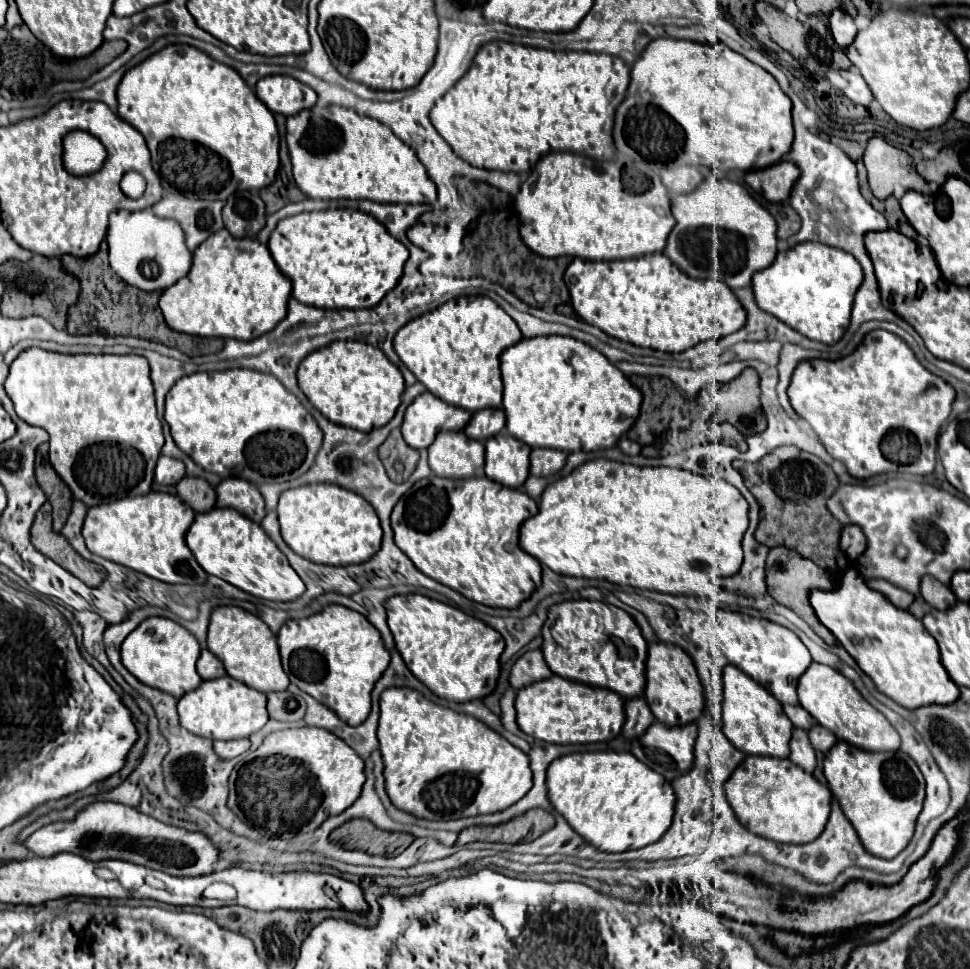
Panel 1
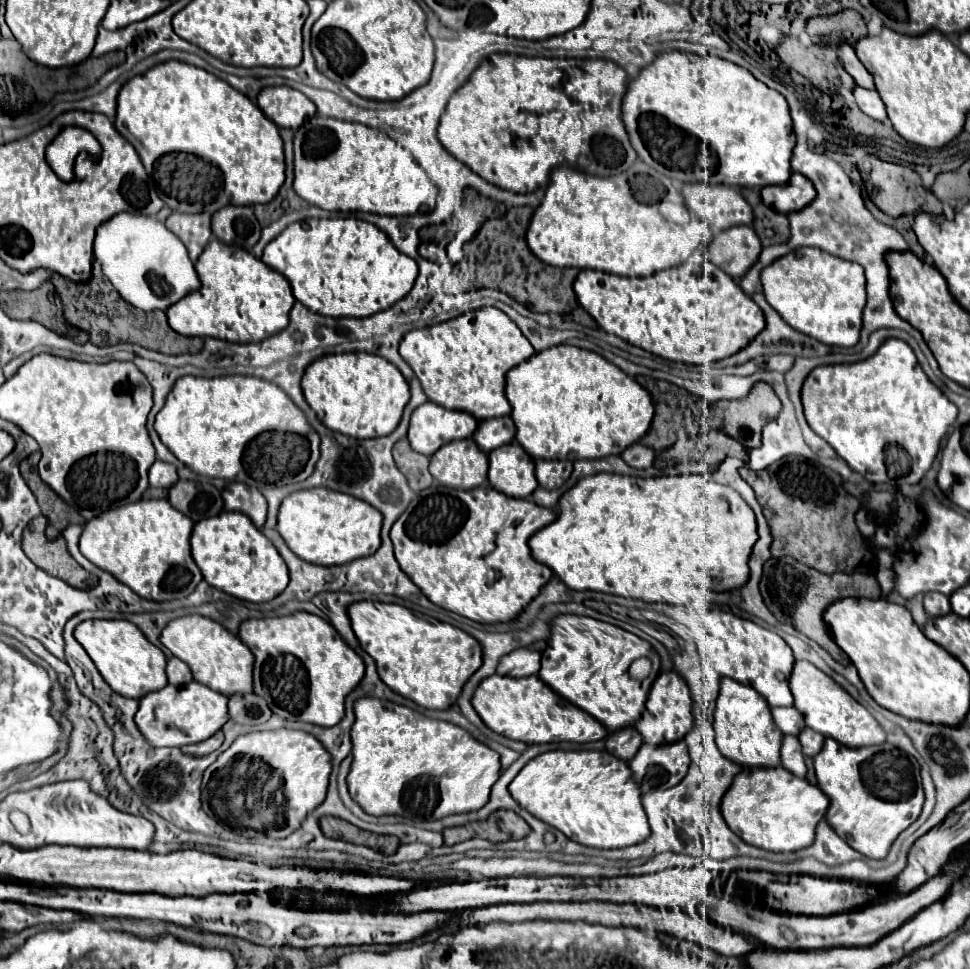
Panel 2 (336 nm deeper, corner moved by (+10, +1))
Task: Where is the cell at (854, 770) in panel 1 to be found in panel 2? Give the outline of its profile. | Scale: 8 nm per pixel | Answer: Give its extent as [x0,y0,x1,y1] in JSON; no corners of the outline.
[814,739,924,859]

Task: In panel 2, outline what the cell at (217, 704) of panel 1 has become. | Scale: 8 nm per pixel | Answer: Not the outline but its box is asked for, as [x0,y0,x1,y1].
[134,681,228,747]

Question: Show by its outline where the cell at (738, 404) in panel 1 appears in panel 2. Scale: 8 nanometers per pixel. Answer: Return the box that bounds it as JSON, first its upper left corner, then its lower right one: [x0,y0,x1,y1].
[712,387,782,449]

